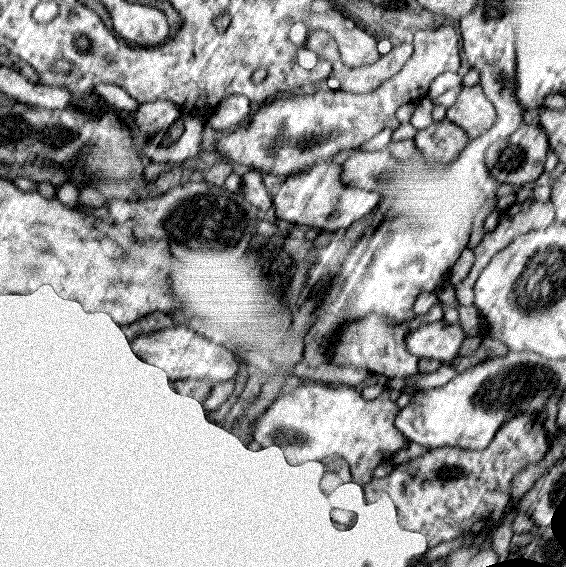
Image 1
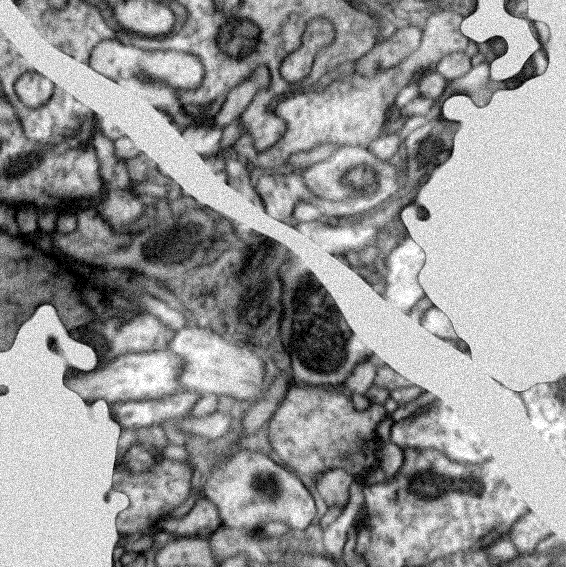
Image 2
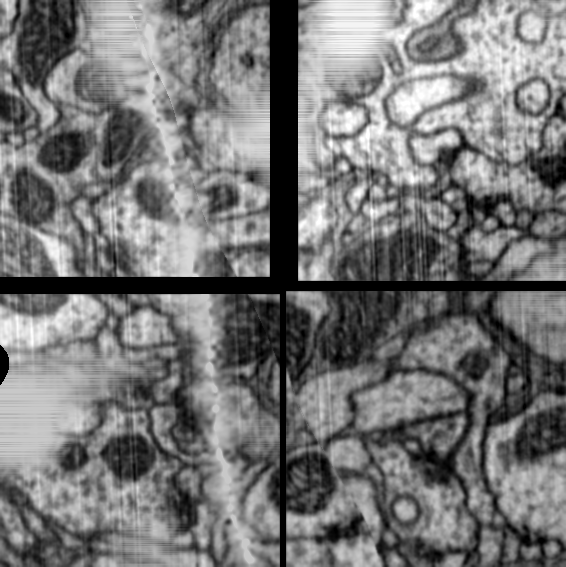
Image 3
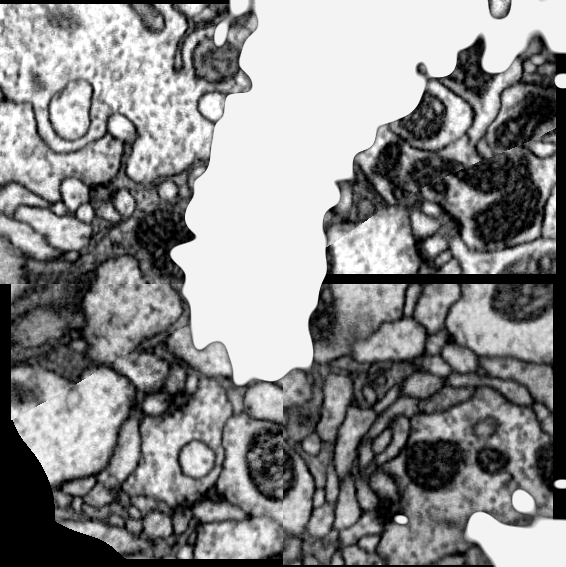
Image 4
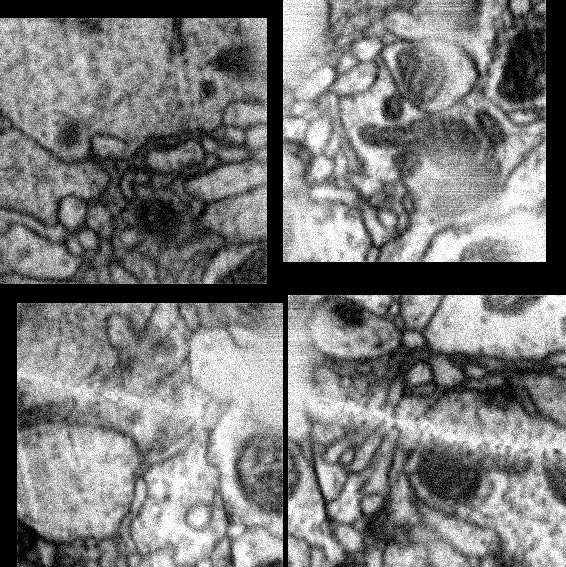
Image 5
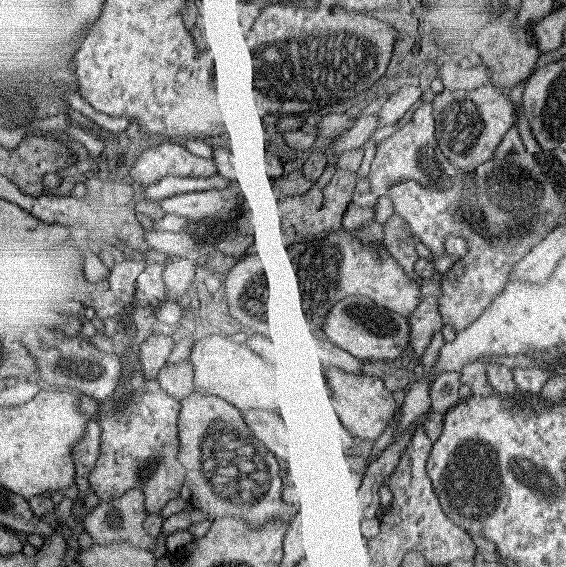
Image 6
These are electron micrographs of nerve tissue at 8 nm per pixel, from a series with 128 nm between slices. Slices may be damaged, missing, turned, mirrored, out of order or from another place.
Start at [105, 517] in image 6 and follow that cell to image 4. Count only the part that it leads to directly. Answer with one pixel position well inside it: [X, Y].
[157, 524]

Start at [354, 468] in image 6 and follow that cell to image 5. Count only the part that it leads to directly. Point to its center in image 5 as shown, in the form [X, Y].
[333, 454]

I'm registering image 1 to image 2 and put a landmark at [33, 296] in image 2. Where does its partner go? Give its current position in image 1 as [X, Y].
[67, 266]

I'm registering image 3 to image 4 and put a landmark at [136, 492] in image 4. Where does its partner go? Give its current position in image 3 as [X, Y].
[467, 543]

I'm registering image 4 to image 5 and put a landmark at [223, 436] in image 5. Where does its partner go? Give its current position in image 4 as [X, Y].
[226, 421]

